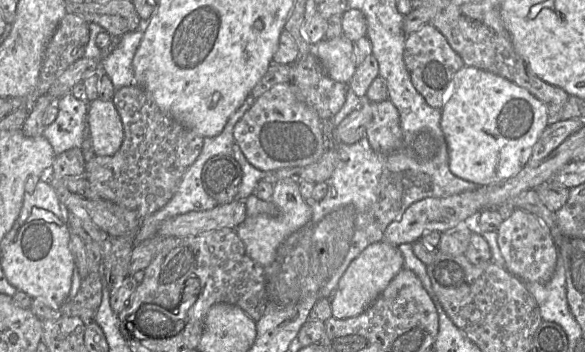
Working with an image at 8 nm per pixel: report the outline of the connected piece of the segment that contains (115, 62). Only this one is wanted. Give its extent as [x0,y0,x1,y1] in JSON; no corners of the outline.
[101,28,143,91]

